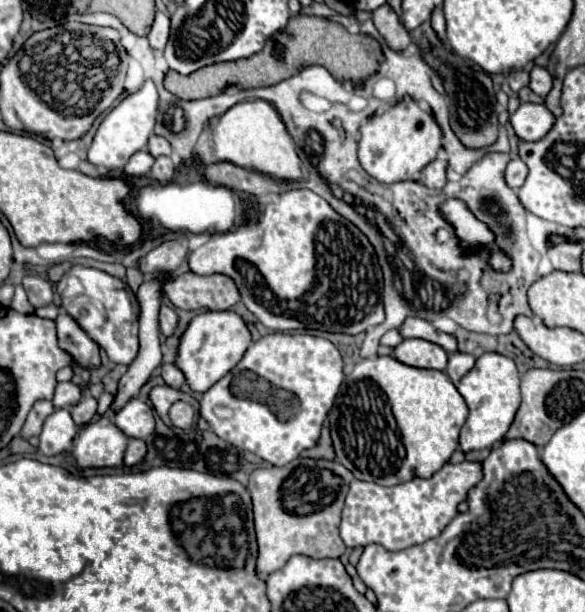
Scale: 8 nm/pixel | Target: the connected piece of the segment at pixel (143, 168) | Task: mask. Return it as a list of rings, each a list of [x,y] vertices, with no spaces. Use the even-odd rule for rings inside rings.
[[[137,151],[137,153],[125,163],[125,173],[127,173],[127,175],[133,175],[133,177],[137,177],[137,175],[147,175],[149,169],[153,167],[153,163],[155,163],[155,159],[151,157],[149,151]]]

